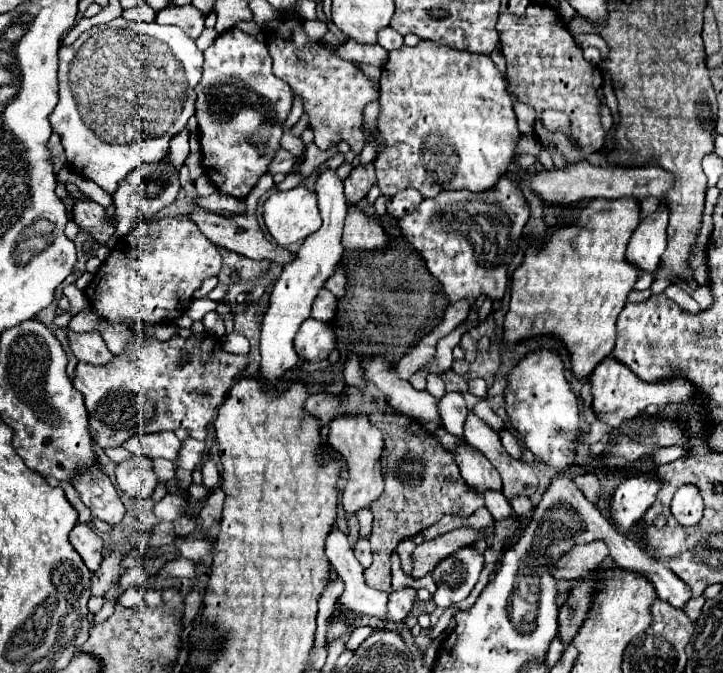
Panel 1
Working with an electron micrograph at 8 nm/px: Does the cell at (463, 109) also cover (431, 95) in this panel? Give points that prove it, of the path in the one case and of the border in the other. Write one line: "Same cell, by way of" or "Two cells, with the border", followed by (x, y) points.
Same cell, by way of (442, 111)

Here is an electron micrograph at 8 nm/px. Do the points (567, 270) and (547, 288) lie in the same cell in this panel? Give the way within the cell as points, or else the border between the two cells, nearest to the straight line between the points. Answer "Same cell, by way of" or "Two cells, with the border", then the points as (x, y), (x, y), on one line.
Same cell, by way of (559, 281)

